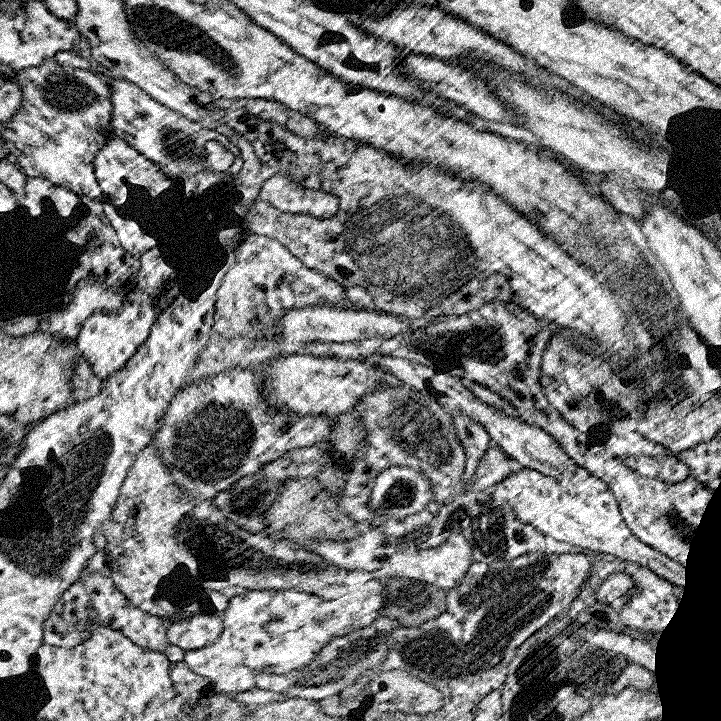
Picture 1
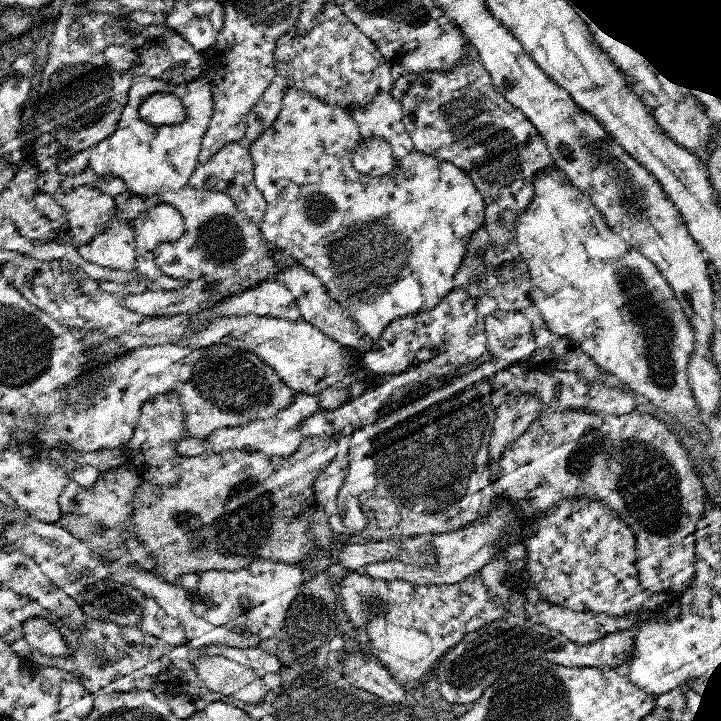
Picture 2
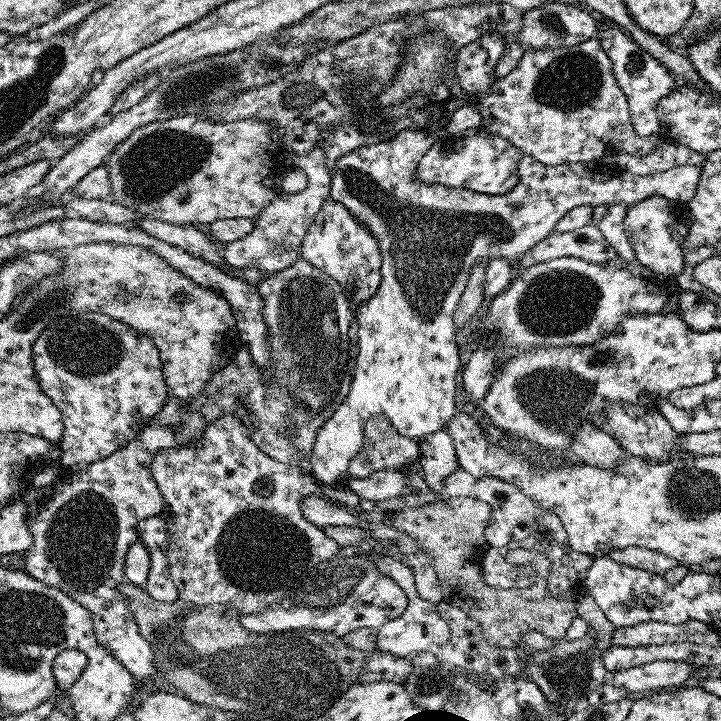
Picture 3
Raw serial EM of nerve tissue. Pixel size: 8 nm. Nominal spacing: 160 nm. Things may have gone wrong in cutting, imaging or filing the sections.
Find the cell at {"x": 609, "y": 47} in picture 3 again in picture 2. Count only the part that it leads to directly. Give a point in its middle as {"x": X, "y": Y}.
{"x": 262, "y": 3}

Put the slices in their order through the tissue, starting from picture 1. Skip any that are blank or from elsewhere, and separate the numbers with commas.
1, 2, 3

